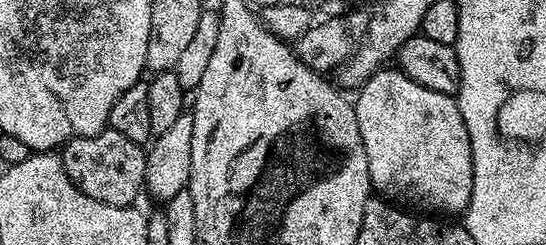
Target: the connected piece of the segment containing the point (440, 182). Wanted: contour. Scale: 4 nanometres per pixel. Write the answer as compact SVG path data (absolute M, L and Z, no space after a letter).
M385 66L360 85L354 103L358 130L362 130L362 146L366 146L370 182L383 199L444 218L459 217L468 209L476 175L472 165L470 134L466 122L462 122L460 105L455 96L447 96L438 90L426 90L426 86L418 86L418 82L411 80L399 67Z

